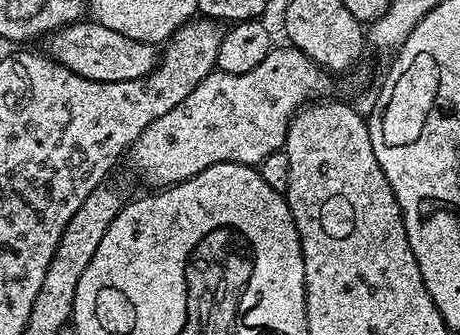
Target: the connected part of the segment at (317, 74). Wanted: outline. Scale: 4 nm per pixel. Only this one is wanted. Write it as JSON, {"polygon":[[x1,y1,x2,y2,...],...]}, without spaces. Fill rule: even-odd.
{"polygon":[[290,46,272,47,268,56,261,58,253,70,245,74,229,74,218,70,211,72,173,110,161,114,155,122,149,122,145,130,130,144,129,156,135,172,150,187,162,190,172,184,180,184,214,164,249,164,257,166,261,161,280,151,287,142,287,130,296,112,308,102,326,97,331,88,332,77,313,58,309,58,300,48]]}

